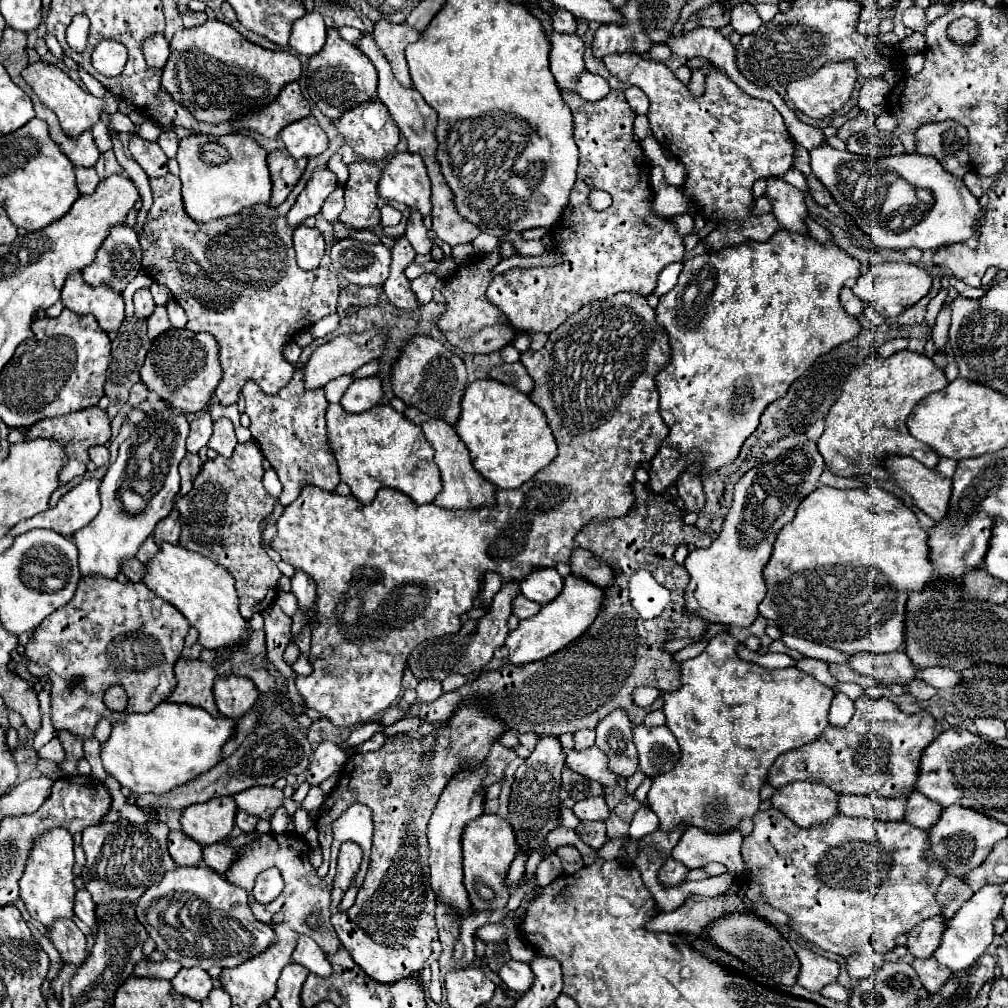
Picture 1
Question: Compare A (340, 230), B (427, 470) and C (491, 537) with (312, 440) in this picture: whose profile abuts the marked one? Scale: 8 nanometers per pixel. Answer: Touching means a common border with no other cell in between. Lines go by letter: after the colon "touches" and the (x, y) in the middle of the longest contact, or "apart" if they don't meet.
A: apart
B: touches (327, 444)
C: touches (310, 485)

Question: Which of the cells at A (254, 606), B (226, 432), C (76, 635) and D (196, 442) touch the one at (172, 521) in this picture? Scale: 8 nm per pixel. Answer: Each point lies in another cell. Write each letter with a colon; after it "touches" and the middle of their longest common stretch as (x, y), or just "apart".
A: touches (180, 523)
B: apart
C: apart
D: apart

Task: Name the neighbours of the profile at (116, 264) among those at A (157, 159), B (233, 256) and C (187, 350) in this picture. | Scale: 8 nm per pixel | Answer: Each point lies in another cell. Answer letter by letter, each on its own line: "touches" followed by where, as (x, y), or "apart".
A: apart
B: touches (140, 252)
C: apart

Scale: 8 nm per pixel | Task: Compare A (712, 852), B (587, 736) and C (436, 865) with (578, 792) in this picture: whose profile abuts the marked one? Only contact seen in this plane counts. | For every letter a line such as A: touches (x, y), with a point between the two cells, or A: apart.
A: apart
B: apart
C: apart

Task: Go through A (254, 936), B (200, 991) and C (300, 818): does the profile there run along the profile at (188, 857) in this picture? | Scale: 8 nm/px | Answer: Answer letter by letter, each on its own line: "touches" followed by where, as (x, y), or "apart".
A: touches (189, 866)
B: apart
C: apart

